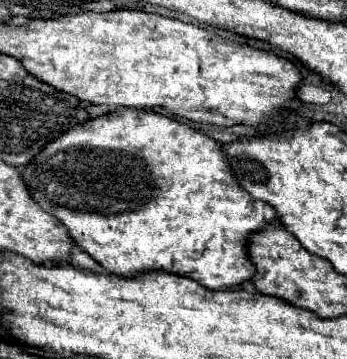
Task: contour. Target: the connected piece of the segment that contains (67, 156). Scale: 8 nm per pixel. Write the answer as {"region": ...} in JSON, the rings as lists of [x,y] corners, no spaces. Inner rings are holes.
{"region":[[[119,108],[113,110],[107,116],[99,116],[89,120],[89,124],[79,124],[77,128],[69,128],[69,132],[65,132],[65,136],[61,136],[61,140],[55,140],[53,144],[49,144],[49,148],[45,148],[45,152],[41,152],[37,156],[37,160],[33,160],[33,164],[25,166],[23,170],[23,180],[31,192],[31,196],[41,204],[41,208],[49,214],[53,214],[57,220],[61,220],[69,234],[73,236],[75,244],[85,250],[87,254],[91,254],[103,268],[107,268],[113,274],[119,276],[139,276],[145,272],[169,272],[169,274],[179,274],[179,276],[187,276],[191,280],[197,280],[201,286],[209,288],[209,290],[223,290],[223,288],[237,288],[249,280],[253,280],[257,268],[249,258],[249,236],[267,228],[269,224],[275,224],[279,214],[275,208],[269,208],[269,204],[253,200],[249,196],[249,192],[245,192],[245,188],[241,188],[237,176],[233,174],[233,168],[229,168],[229,156],[225,152],[225,148],[221,148],[223,144],[209,138],[207,134],[175,120],[163,114],[157,114],[153,110],[133,110],[133,108]]]}

